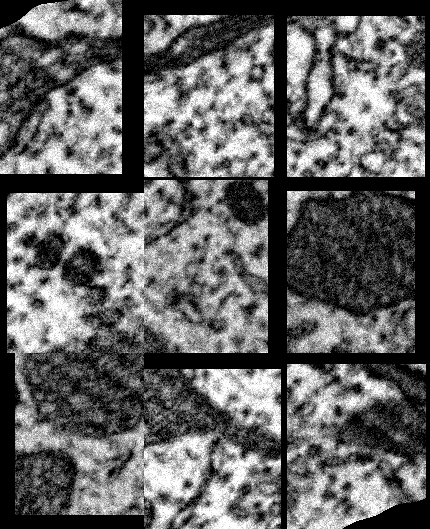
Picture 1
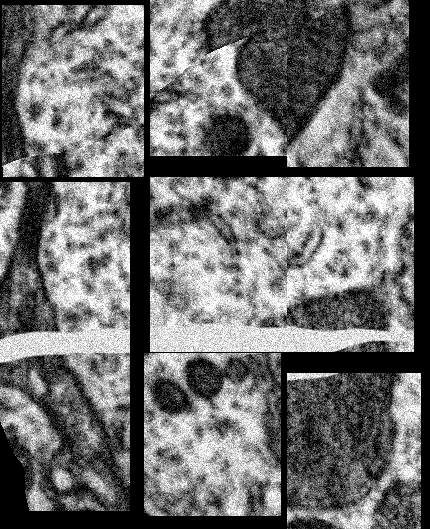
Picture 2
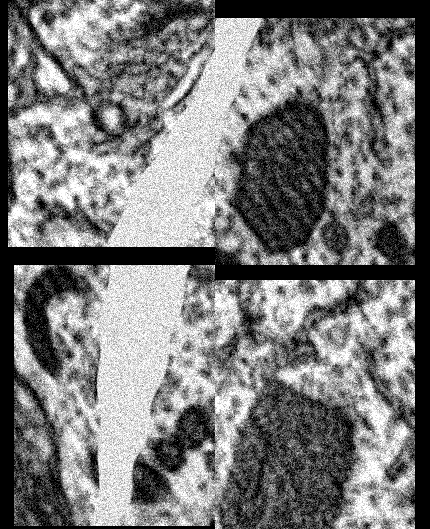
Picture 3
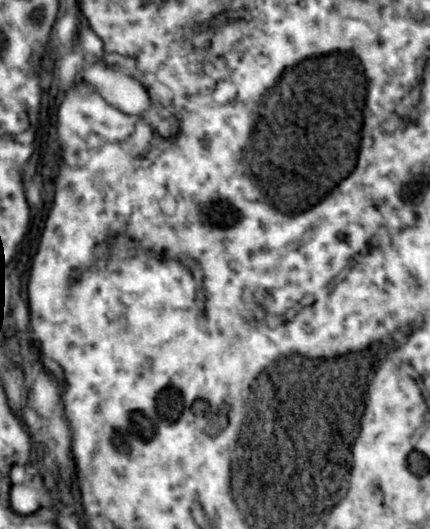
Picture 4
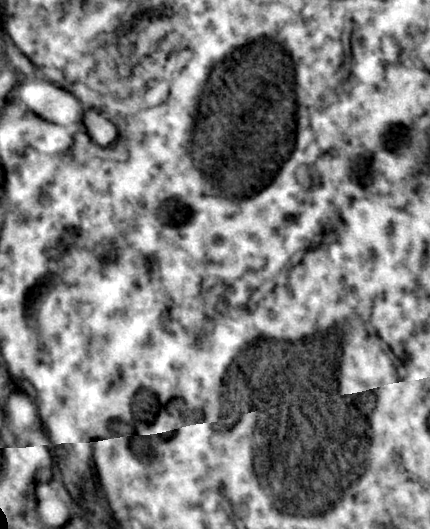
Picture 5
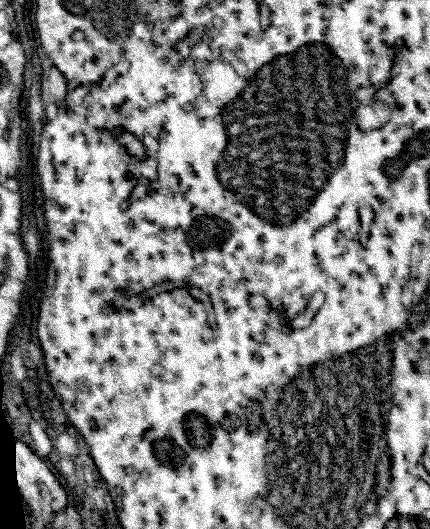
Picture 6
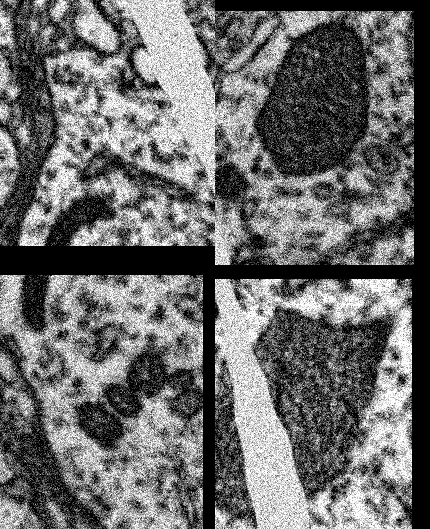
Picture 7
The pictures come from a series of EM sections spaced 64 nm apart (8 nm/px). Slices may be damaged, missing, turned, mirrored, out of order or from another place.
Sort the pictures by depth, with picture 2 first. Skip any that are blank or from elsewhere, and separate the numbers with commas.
2, 6, 1, 4, 5, 7, 3

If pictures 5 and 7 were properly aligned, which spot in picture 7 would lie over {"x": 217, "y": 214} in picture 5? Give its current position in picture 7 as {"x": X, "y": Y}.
{"x": 265, "y": 189}

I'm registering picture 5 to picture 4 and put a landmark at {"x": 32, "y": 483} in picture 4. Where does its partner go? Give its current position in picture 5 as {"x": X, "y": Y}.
{"x": 57, "y": 497}

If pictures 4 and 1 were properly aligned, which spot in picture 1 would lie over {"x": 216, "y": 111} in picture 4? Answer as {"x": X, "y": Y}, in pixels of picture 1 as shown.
{"x": 349, "y": 164}

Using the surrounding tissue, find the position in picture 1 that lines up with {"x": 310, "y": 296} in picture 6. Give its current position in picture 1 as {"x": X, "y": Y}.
{"x": 217, "y": 315}

